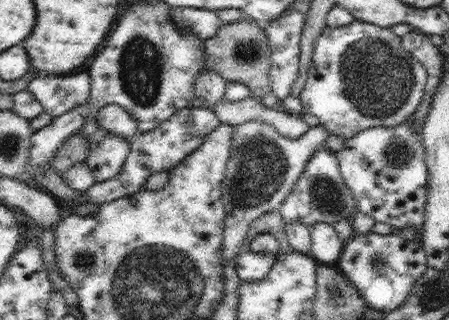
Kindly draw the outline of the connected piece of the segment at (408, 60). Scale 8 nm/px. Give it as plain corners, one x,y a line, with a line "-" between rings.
357,19
342,27
330,27
327,25
324,28
324,31
317,37
316,45
314,46
312,54
312,65
309,69
305,88
299,95
302,103
301,115
306,113
306,115
314,115
314,117
318,117
320,125
323,125
331,134
343,137
345,140
354,137
361,131
370,129
371,127
397,127
407,120
412,120
412,115
414,115
421,97
424,95
426,82
427,71
424,69
424,66
409,51
406,51
402,47
401,37
396,36
390,28
378,27
373,23
358,21

